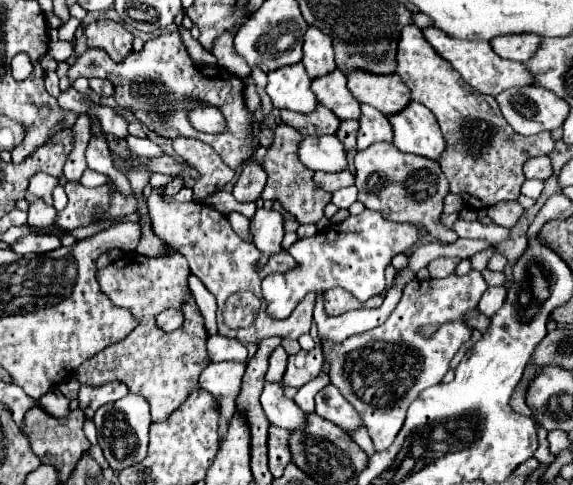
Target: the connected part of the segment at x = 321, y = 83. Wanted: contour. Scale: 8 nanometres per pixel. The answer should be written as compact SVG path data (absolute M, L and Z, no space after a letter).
M340 68L312 78L312 92L316 94L318 102L332 110L340 120L358 118L358 100L346 88L346 78Z

